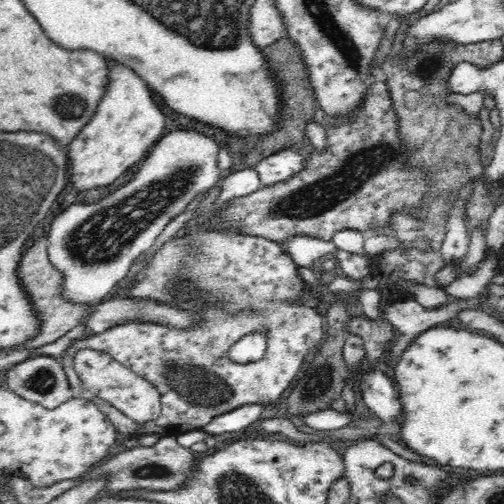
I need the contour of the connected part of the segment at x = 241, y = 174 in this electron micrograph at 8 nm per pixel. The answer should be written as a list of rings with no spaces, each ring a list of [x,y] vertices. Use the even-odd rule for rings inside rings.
[[[249,166],[228,174],[226,178],[222,178],[220,184],[222,186],[222,193],[214,206],[215,209],[218,206],[222,206],[222,202],[228,202],[234,196],[252,194],[252,192],[262,186],[260,175],[254,168]]]

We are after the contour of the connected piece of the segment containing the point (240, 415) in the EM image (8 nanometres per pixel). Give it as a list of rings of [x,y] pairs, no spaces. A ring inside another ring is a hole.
[[[256,402],[252,404],[244,404],[225,412],[220,416],[212,419],[206,426],[203,426],[203,430],[209,432],[209,434],[224,434],[224,432],[238,432],[238,430],[249,430],[250,425],[254,424],[259,419],[262,406]]]

